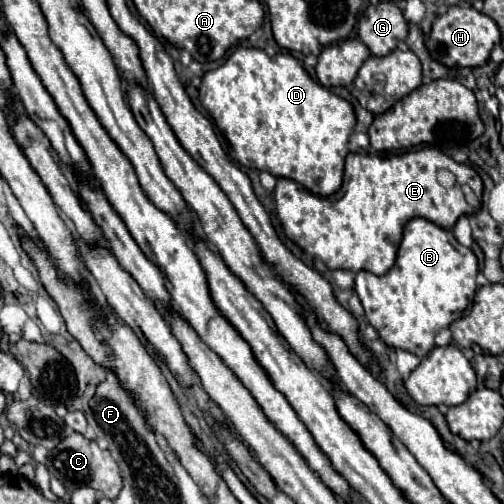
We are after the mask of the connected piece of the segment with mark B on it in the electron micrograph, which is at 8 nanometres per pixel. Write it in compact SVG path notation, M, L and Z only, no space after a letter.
M416 217L404 227L404 239L398 249L398 257L394 267L386 275L374 275L370 271L356 273L354 291L358 293L366 317L370 325L380 333L386 345L410 351L418 357L426 357L434 349L434 337L440 329L448 327L452 321L464 317L468 303L472 307L476 295L476 275L478 275L478 259L470 247L464 247L456 241L456 237L428 219Z

